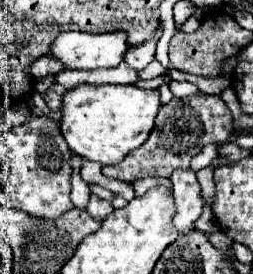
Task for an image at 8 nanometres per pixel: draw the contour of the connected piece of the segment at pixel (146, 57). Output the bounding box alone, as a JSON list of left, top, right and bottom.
[125,25,163,71]

